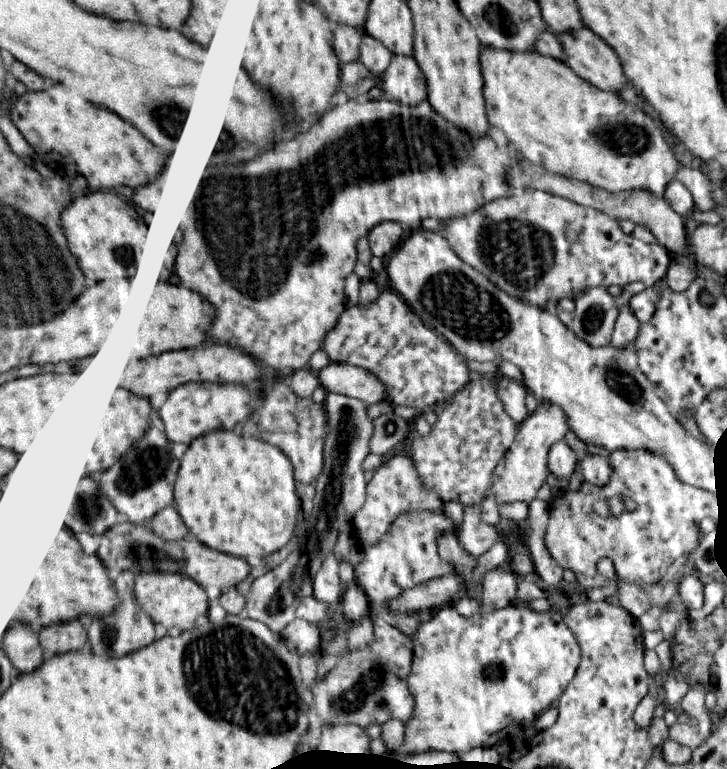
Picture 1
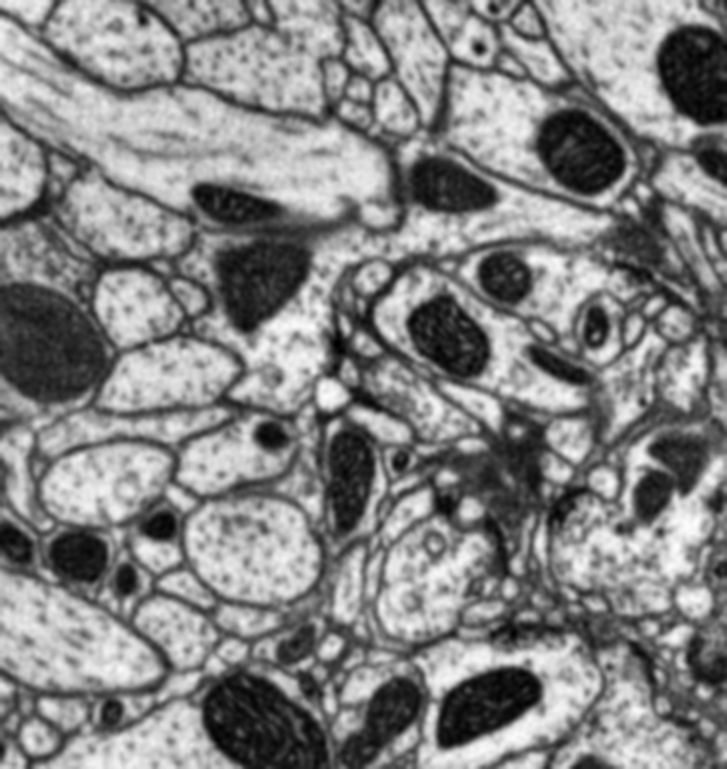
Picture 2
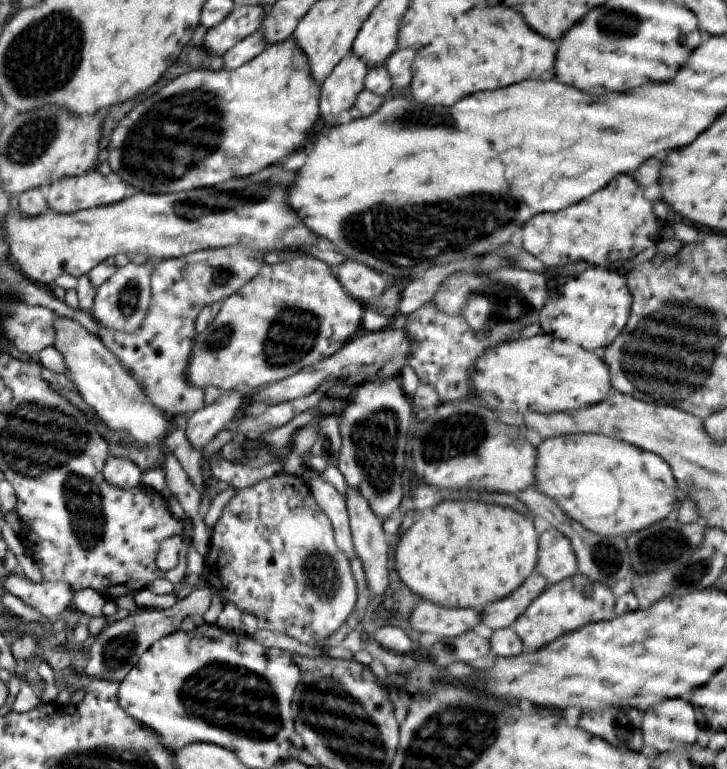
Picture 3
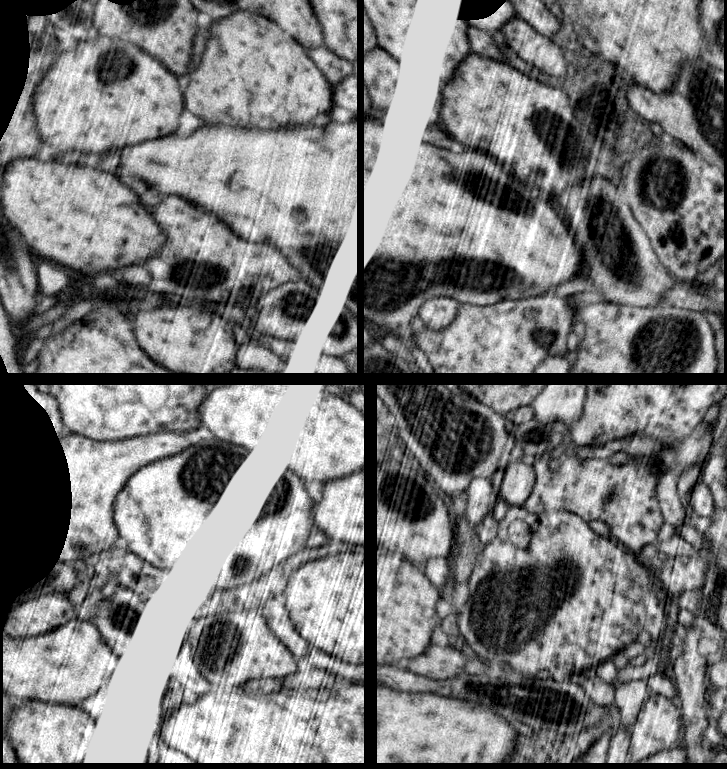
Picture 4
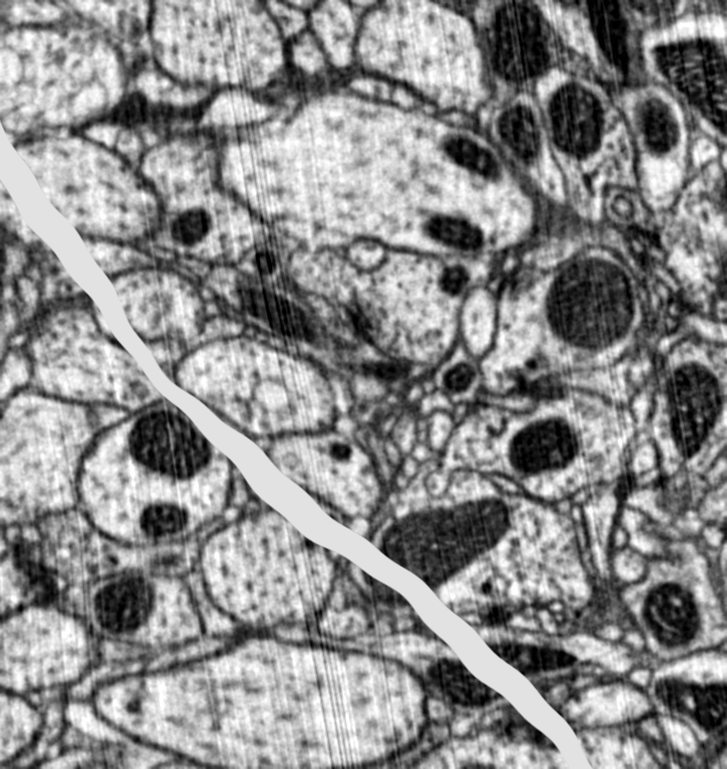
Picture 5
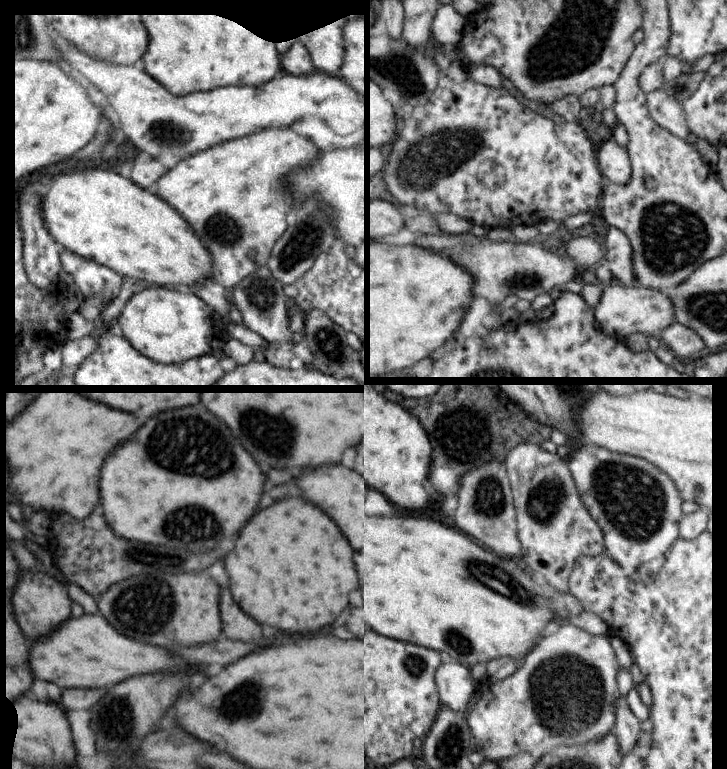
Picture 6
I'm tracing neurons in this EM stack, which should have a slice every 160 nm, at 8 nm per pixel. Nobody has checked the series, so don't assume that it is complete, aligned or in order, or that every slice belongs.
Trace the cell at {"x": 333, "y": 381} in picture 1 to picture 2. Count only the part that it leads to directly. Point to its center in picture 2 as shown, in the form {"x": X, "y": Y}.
{"x": 385, "y": 429}

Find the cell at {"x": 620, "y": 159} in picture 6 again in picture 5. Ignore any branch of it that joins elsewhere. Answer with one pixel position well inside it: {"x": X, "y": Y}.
{"x": 627, "y": 567}

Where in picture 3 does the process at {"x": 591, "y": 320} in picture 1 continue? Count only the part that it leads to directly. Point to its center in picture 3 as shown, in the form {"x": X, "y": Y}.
{"x": 120, "y": 304}

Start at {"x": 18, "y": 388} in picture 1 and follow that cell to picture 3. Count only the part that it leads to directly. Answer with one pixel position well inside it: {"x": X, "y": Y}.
{"x": 610, "y": 488}

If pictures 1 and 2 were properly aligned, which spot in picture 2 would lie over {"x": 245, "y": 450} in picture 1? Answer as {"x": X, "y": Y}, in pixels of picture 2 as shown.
{"x": 255, "y": 500}

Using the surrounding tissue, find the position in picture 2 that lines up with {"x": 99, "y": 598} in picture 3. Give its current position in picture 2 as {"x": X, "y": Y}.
{"x": 627, "y": 598}

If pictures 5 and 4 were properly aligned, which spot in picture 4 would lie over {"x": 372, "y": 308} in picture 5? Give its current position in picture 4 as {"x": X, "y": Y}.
{"x": 444, "y": 353}

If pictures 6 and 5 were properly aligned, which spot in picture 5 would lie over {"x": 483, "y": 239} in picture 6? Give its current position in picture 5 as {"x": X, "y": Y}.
{"x": 486, "y": 623}

